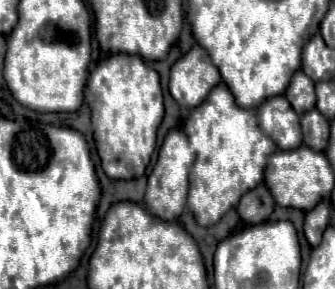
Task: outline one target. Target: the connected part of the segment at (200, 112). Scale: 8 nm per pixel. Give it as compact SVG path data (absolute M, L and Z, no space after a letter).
M224 82L214 86L210 96L190 112L184 134L196 148L188 208L200 226L214 226L230 208L238 206L242 194L262 182L266 158L276 150L276 144L258 128L256 114L234 102Z

